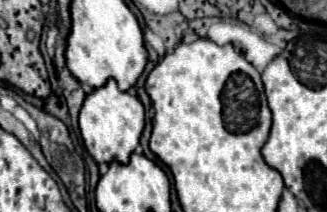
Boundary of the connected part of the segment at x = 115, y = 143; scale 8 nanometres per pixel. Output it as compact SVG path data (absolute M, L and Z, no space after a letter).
M108 79L106 85L94 89L86 95L80 109L80 135L84 147L94 157L96 163L110 163L118 159L128 163L130 153L136 149L144 129L144 107L134 93L120 91L114 79Z

